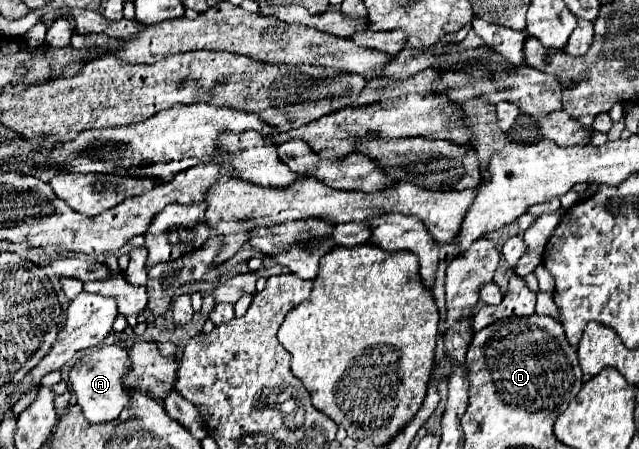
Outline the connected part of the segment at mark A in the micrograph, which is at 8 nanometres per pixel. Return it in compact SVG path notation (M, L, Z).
M117 344L103 346L99 352L85 352L75 362L75 366L69 372L69 386L73 388L87 422L99 424L99 422L111 422L119 418L121 410L127 406L129 388L121 384L121 378L127 372L127 366L129 366L127 350Z

